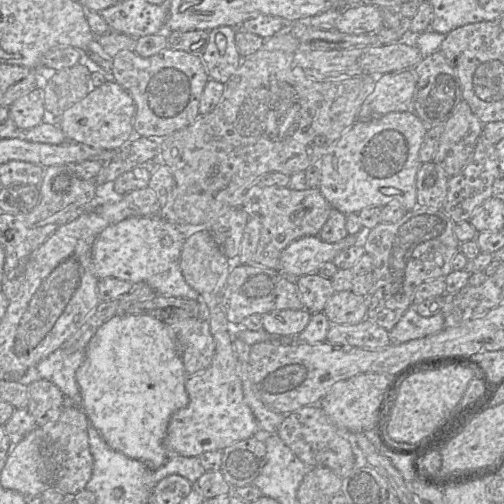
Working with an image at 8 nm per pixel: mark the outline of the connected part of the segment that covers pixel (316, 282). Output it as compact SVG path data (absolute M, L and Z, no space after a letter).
M317 273L304 275L295 281L304 309L311 314L322 312L329 299L335 294L331 280Z

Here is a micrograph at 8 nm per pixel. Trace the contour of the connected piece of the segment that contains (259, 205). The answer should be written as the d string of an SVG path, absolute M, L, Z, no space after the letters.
M252 185L245 193L241 208L251 215L259 215L261 234L254 264L279 270L280 255L293 241L304 236L319 235L334 210L319 188L293 190L289 187Z

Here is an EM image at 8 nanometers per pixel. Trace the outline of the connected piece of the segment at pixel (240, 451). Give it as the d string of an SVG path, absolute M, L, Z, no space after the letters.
M250 437L222 451L220 471L233 488L239 488L250 485L260 474L265 463L265 441Z

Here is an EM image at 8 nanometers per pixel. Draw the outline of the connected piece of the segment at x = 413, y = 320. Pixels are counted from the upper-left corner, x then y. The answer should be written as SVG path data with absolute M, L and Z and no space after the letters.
M411 306L389 331L390 342L393 345L402 344L411 340L424 338L436 334L445 328L442 313L433 317L422 317L416 309Z

